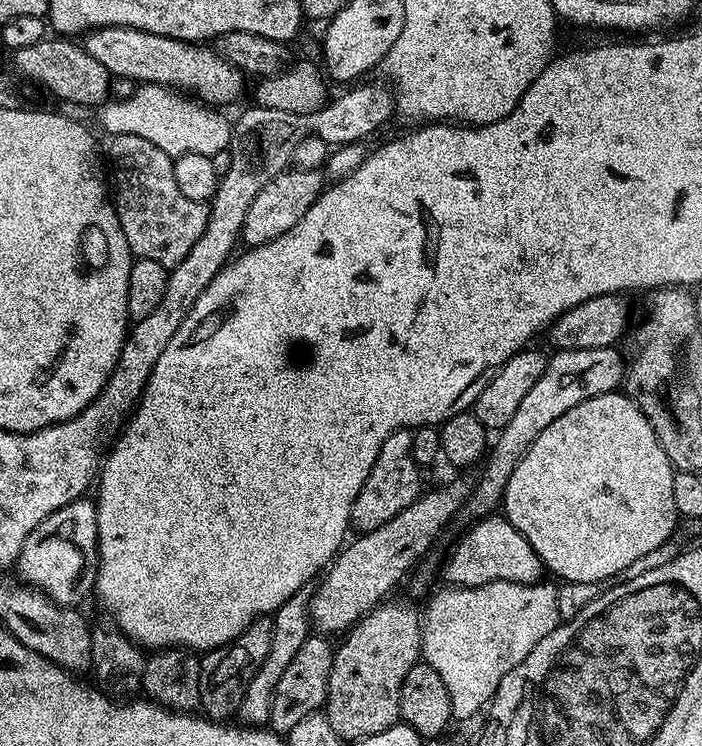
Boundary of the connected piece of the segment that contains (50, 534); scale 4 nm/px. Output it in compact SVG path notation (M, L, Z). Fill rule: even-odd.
M81 498L73 503L68 503L60 510L55 511L49 518L38 525L26 538L22 550L19 552L18 569L20 568L19 579L27 587L43 592L55 604L61 606L79 605L79 600L84 595L89 595L96 583L96 563L98 553L97 544L97 510L95 503L88 498Z

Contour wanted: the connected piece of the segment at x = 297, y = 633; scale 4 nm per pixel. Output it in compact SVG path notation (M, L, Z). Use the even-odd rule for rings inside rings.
M301 590L290 597L277 611L273 613L272 629L274 636L271 638L270 650L263 659L262 666L255 671L254 678L250 680L246 694L243 695L242 704L237 712L237 719L247 727L260 728L268 724L270 710L273 706L273 692L282 678L283 671L290 666L294 655L298 654L302 642L308 640L312 624L308 614L310 596L307 591Z

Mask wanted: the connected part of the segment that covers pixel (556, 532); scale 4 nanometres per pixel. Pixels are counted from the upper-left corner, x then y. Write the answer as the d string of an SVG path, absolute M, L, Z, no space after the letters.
M620 390L607 392L590 398L586 402L578 402L578 406L566 410L562 418L554 418L554 422L550 422L550 426L546 426L546 430L542 430L542 434L534 438L528 453L518 462L518 466L514 466L514 474L510 474L510 482L506 482L502 515L505 520L512 523L514 530L524 535L526 542L530 542L530 546L536 551L538 558L543 561L549 573L553 572L554 575L561 576L562 579L569 580L572 584L599 585L606 578L610 578L610 574L615 574L617 570L630 566L630 562L642 558L642 554L650 554L650 550L673 539L675 532L672 531L675 528L677 531L678 528L678 517L674 506L673 471L672 459L666 450L662 450L650 422L642 414L640 407L632 401L632 397Z

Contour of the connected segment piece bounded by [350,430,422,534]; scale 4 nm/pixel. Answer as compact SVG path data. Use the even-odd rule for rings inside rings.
M401 430L390 434L390 438L382 442L382 450L370 470L370 478L366 478L362 490L358 490L358 498L354 498L351 527L357 533L363 534L370 530L378 530L378 526L402 514L406 506L413 504L422 495L420 472L421 465L416 464L412 457L412 432Z

